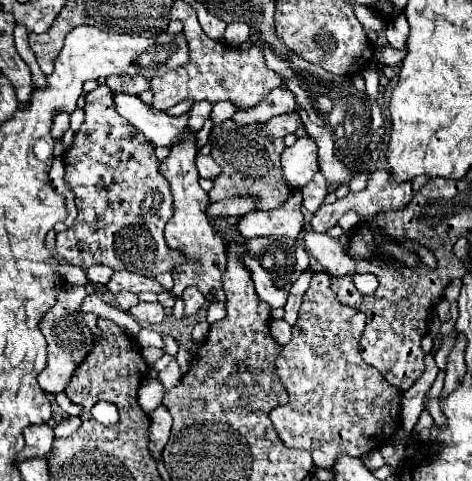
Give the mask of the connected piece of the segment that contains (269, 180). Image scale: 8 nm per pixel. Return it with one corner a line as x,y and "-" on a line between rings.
225,120
223,124
215,124
209,132
211,156
223,172
213,180
213,190
209,192
209,200
225,200
233,196
249,196
255,204
255,210
275,210
285,204
285,200
295,192
283,180
281,154
287,148
283,138
263,136
259,130
259,122
251,122
245,126
235,124
235,120

